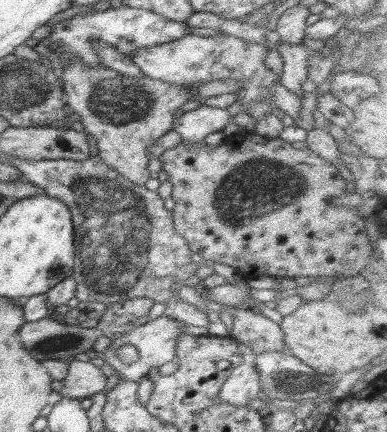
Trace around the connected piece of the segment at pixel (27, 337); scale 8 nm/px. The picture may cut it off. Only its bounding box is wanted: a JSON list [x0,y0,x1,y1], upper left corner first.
[19,314,98,364]

